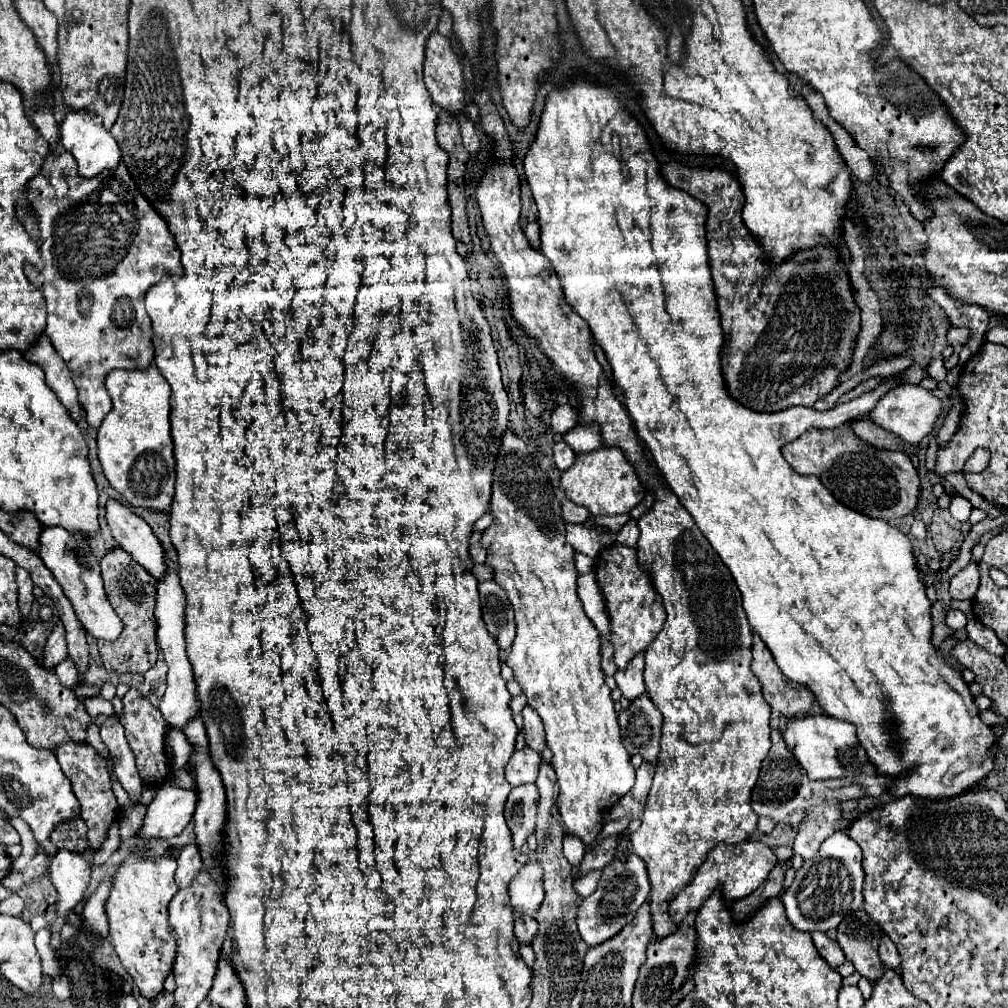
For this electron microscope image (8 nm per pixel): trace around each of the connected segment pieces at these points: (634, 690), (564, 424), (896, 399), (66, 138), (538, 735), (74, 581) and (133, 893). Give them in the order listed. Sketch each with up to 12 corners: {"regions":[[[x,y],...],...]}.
{"regions":[[[645,652],[615,672],[617,688],[627,700],[645,692]],[[557,406],[551,428],[557,434],[569,432],[579,422],[577,408]],[[901,384],[871,410],[871,422],[919,444],[943,404]],[[69,112],[61,144],[79,176],[115,170],[121,152],[103,118]],[[523,708],[525,746],[543,752],[545,736],[537,712]],[[43,528],[39,556],[87,634],[117,640],[123,622],[89,542]],[[129,856],[105,904],[115,952],[155,1000],[173,972],[175,858]]]}

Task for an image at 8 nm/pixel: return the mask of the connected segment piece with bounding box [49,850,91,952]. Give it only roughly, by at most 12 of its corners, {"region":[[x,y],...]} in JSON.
{"region":[[59,850],[49,878],[59,894],[49,924],[51,948],[61,950],[61,928],[83,900],[91,862]]}

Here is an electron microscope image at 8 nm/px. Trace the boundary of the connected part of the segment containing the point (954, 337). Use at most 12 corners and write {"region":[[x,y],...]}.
{"region":[[951,328],[951,346],[963,346],[971,338],[969,328]]}

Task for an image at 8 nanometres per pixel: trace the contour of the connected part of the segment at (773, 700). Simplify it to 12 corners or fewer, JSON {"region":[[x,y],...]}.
{"region":[[753,634],[753,674],[771,710],[785,718],[809,712],[813,692],[779,672]]}

